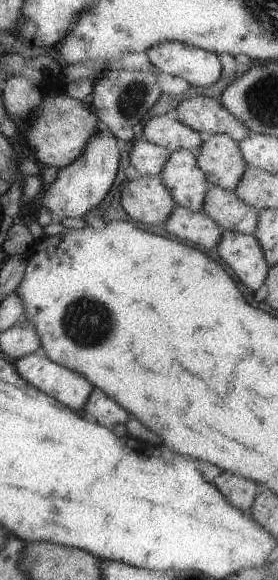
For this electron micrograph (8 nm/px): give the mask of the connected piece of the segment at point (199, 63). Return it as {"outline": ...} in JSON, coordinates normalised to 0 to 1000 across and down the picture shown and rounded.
{"outline":[[[590,71],[525,84],[522,91],[572,122],[640,129],[683,148],[745,152],[799,129],[784,93],[658,72]]]}

